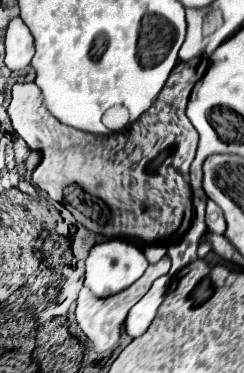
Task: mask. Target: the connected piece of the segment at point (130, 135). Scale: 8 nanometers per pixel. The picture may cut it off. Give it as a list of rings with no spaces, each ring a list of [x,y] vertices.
[[[205,58],[180,62],[152,108],[128,130],[110,136],[94,136],[64,126],[48,114],[48,124],[28,128],[26,144],[40,144],[32,148],[40,148],[42,152],[42,162],[32,172],[32,184],[56,202],[64,200],[62,192],[70,184],[78,184],[84,192],[104,200],[108,206],[108,214],[100,214],[104,220],[100,220],[98,226],[90,226],[88,222],[88,228],[104,238],[126,236],[146,244],[162,242],[162,246],[178,242],[192,222],[192,190],[186,176],[198,144],[198,132],[186,116],[186,104],[192,86],[204,76],[208,67],[209,60]]]

